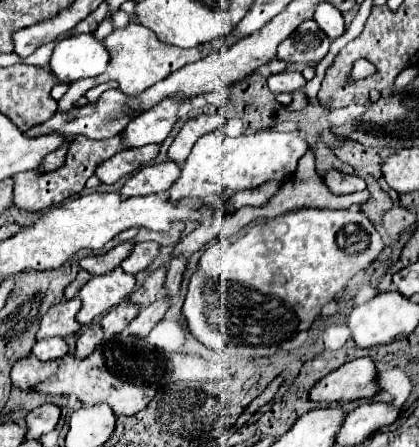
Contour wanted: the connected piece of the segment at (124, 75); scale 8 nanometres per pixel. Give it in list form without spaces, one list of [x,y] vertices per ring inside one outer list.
[[[129,23],[125,29],[115,29],[109,37],[105,37],[105,47],[109,49],[111,53],[111,63],[107,67],[107,71],[95,79],[83,79],[83,81],[75,81],[75,85],[69,87],[67,95],[63,95],[59,99],[59,105],[57,105],[57,111],[59,113],[67,113],[75,107],[75,103],[95,85],[99,83],[105,83],[105,81],[117,81],[119,83],[119,89],[127,95],[139,95],[143,93],[145,89],[149,89],[151,85],[159,83],[161,79],[165,79],[167,75],[171,75],[173,71],[181,69],[183,65],[187,63],[193,63],[201,57],[205,57],[209,51],[223,51],[223,49],[229,49],[229,41],[227,37],[221,37],[215,41],[215,47],[213,45],[199,45],[199,47],[191,47],[191,49],[179,49],[175,45],[167,45],[163,41],[159,41],[155,37],[155,33],[151,33],[151,29],[139,25],[139,23]]]

